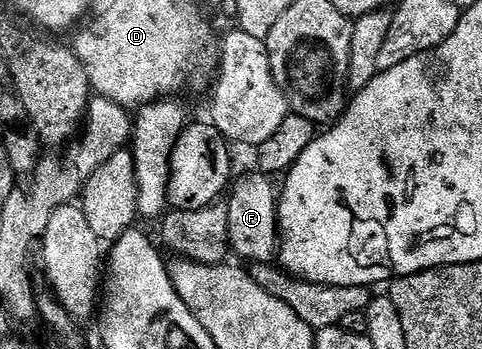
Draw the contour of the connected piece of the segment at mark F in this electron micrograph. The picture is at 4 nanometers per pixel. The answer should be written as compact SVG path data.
M261 171L246 173L235 180L228 190L228 235L233 256L246 263L270 263L277 258L280 234L278 231L279 190L269 176Z

